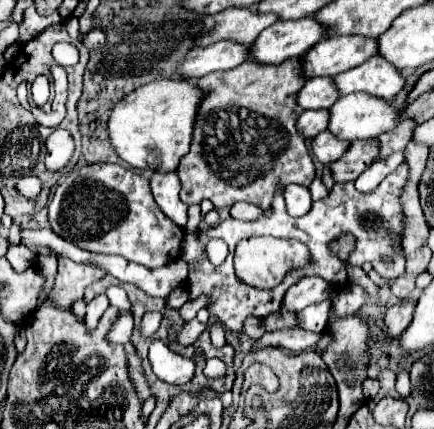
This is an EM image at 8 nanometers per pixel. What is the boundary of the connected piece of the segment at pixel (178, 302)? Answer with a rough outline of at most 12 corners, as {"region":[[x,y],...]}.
{"region":[[184,288],[170,292],[168,308],[180,308],[186,302]]}

